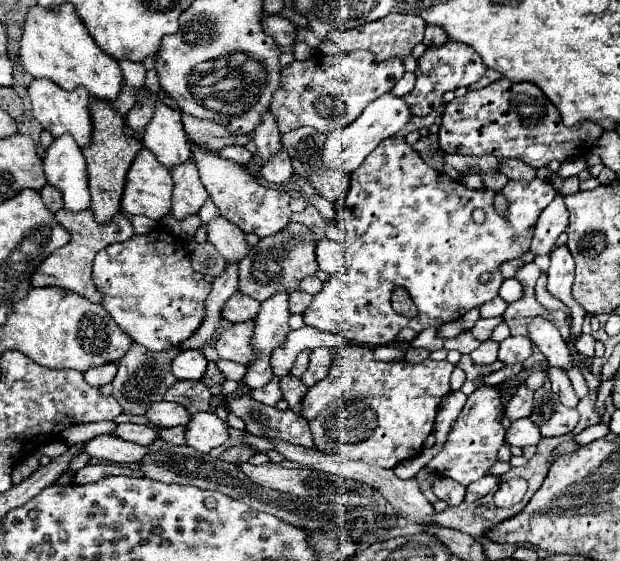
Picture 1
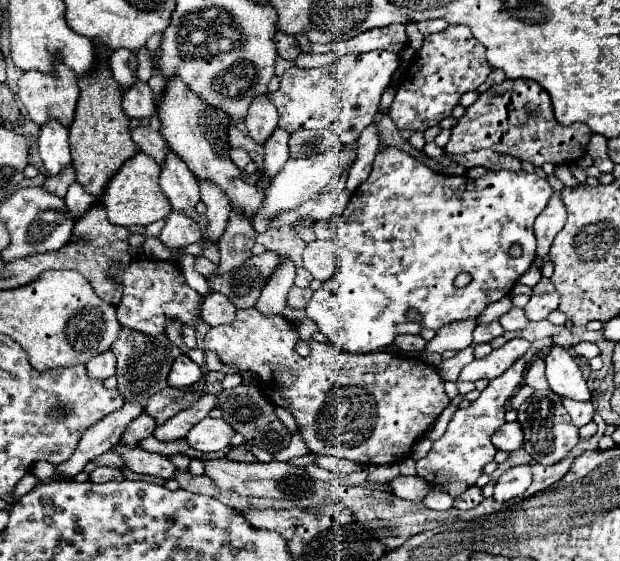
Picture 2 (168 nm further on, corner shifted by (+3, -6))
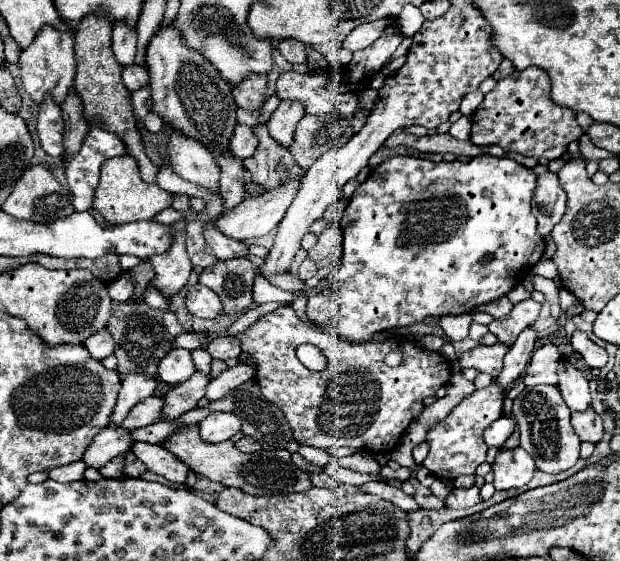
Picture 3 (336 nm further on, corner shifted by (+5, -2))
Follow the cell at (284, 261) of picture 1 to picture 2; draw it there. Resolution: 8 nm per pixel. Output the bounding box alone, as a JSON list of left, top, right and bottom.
[209,251,285,309]

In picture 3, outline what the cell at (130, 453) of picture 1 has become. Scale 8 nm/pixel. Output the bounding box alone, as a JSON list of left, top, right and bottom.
[131,443,189,483]

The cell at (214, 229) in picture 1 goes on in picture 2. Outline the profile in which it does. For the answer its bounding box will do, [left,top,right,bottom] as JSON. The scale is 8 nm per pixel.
[199,183,231,243]

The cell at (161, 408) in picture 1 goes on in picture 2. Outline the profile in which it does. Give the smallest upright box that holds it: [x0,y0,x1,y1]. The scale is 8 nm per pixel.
[121,411,157,447]

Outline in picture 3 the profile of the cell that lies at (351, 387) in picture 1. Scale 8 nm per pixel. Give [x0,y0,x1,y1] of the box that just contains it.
[237,305,451,453]

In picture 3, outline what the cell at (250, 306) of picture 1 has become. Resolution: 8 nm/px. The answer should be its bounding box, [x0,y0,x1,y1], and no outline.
[185,283,223,319]

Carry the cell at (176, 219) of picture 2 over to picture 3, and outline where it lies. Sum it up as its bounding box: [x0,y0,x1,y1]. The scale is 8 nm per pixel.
[149,223,193,299]

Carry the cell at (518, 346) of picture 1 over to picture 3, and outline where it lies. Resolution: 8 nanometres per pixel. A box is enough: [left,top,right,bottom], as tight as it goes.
[457,343,509,375]

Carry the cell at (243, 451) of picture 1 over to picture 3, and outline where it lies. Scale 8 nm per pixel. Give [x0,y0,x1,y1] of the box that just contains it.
[235,437,261,453]

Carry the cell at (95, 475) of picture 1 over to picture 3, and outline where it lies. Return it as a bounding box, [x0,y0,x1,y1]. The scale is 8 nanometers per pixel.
[101,455,125,479]

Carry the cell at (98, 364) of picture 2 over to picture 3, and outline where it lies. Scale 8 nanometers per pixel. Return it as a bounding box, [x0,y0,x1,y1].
[85,329,115,361]

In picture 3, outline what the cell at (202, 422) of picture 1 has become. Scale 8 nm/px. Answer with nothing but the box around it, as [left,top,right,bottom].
[199,411,241,443]

